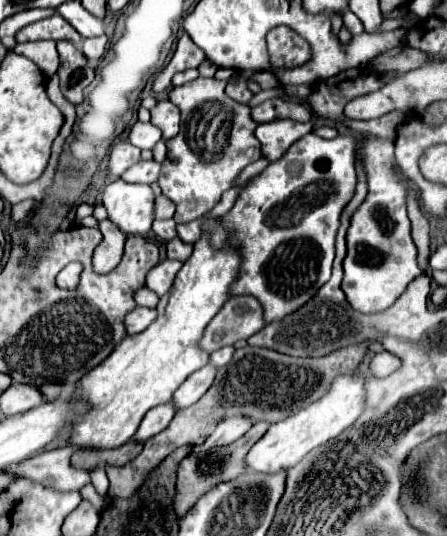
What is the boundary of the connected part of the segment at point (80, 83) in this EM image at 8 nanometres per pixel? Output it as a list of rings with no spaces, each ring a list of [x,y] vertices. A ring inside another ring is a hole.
[[[58,41],[58,53],[60,53],[60,91],[62,95],[78,105],[82,103],[82,91],[94,81],[94,69],[88,67],[86,57],[74,43]]]

